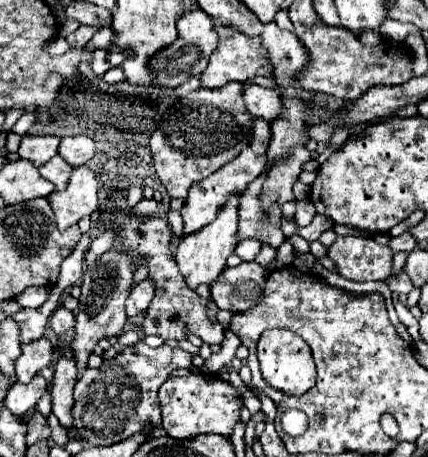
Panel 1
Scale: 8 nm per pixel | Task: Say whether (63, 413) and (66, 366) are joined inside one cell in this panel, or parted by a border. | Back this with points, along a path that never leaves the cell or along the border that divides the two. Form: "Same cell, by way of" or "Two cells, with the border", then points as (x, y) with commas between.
Same cell, by way of (58, 388)

